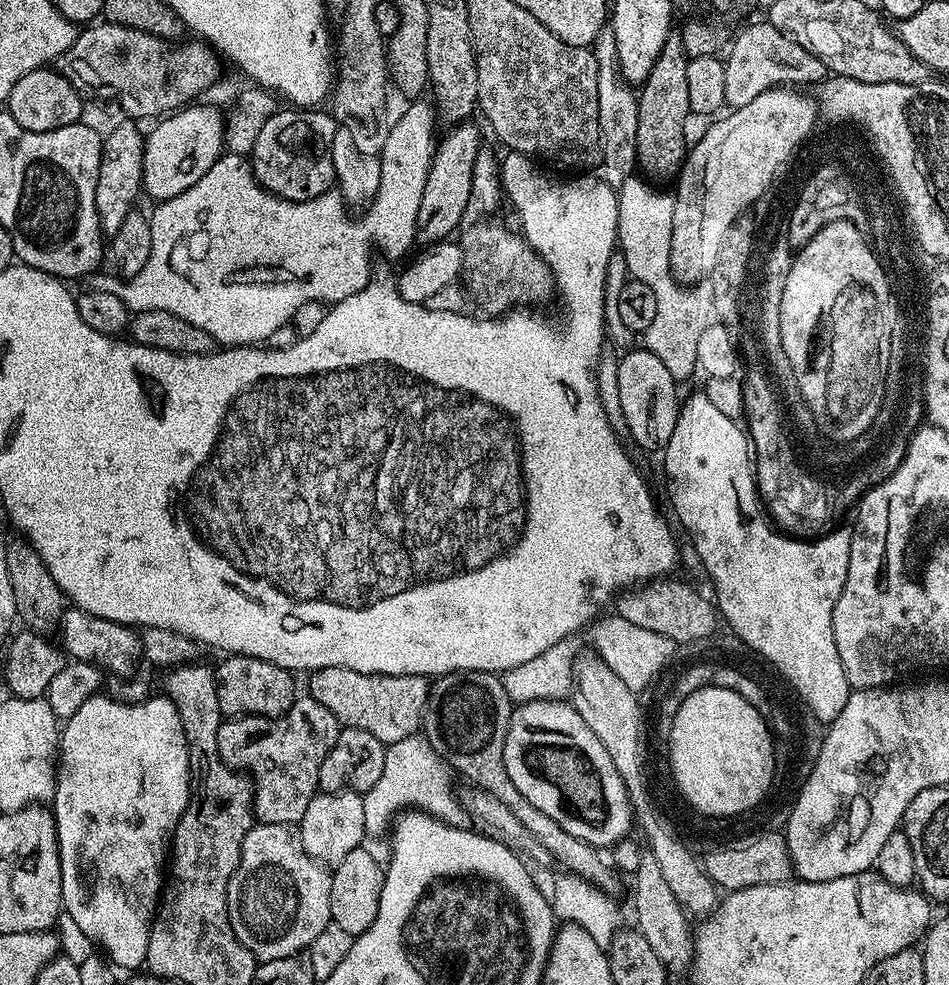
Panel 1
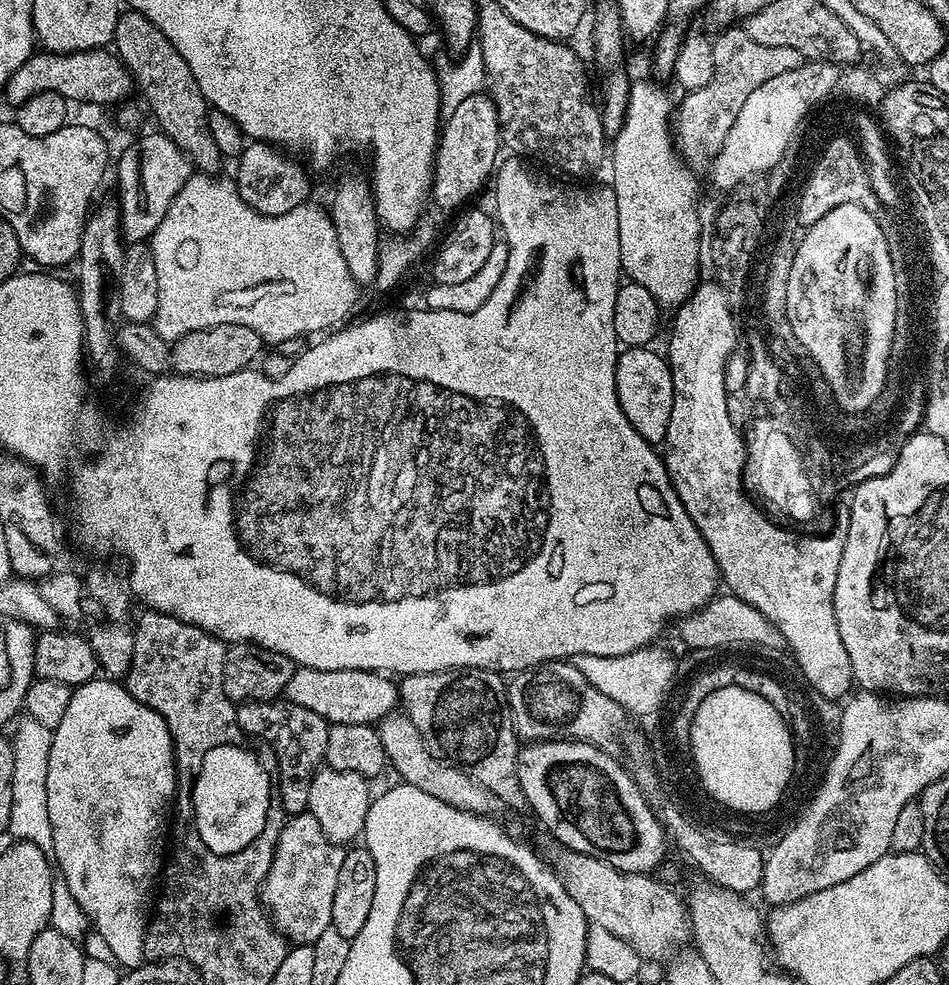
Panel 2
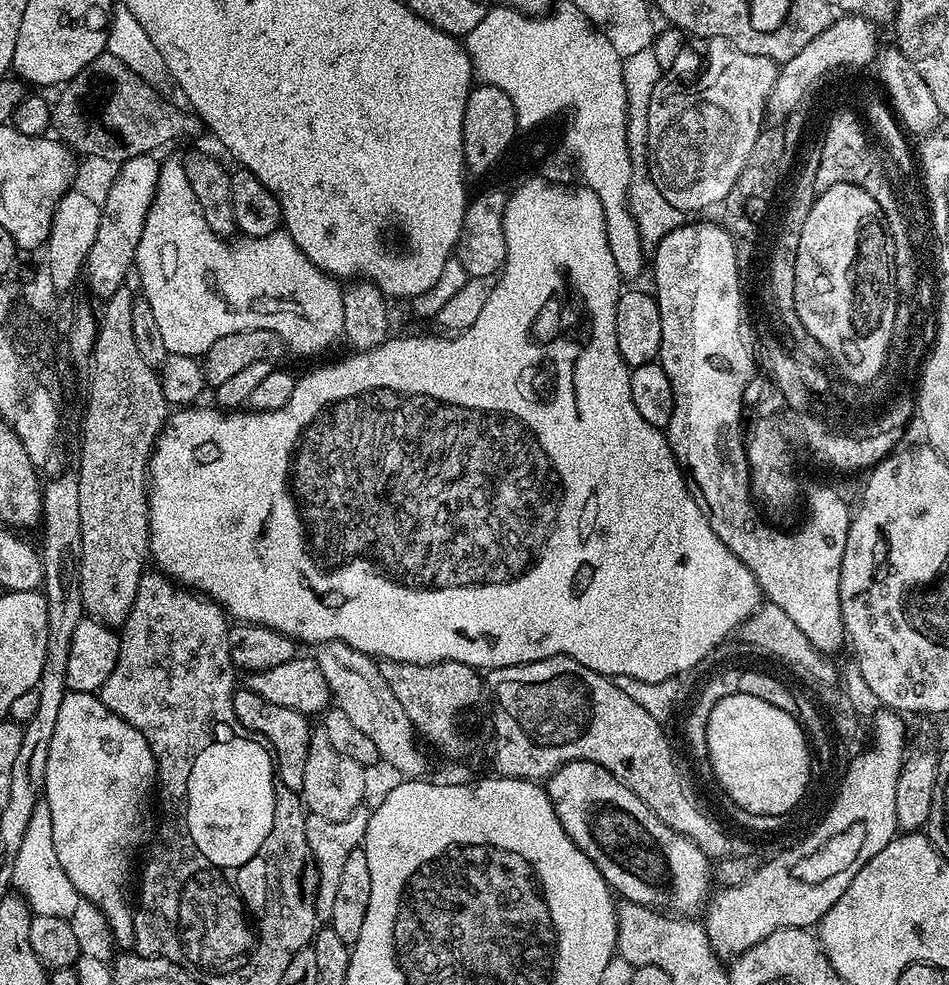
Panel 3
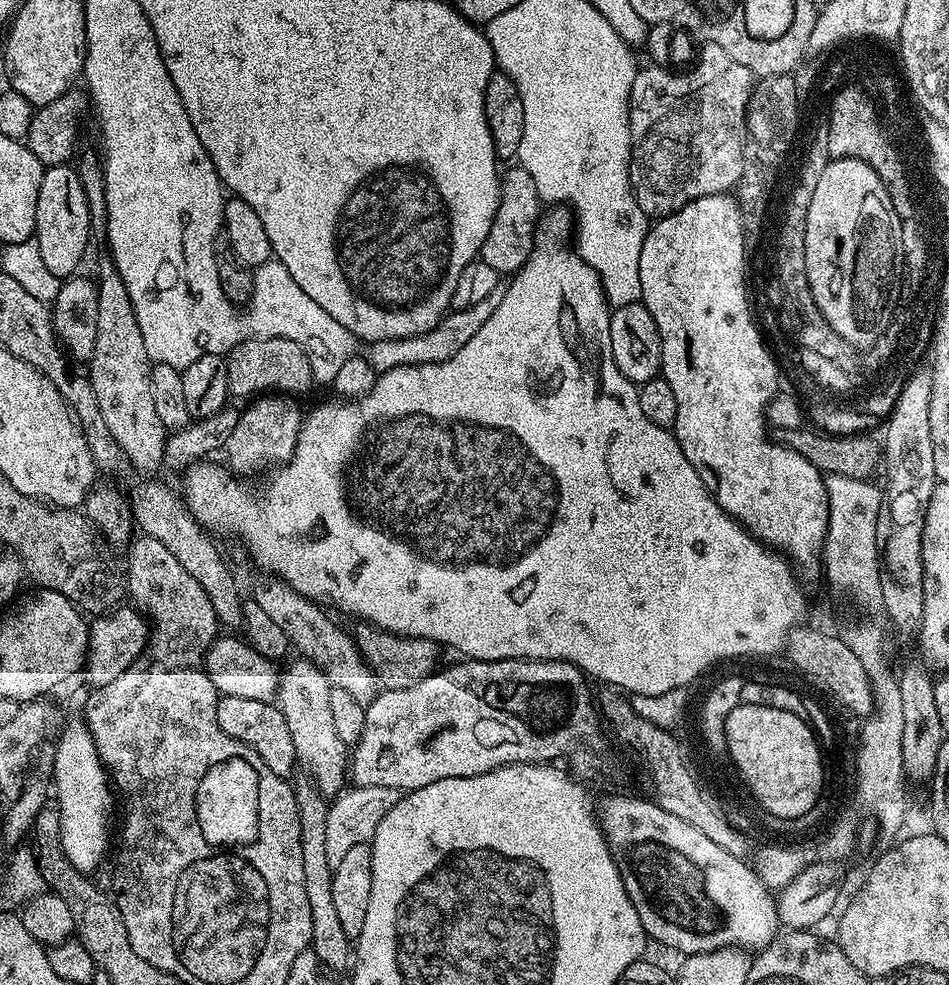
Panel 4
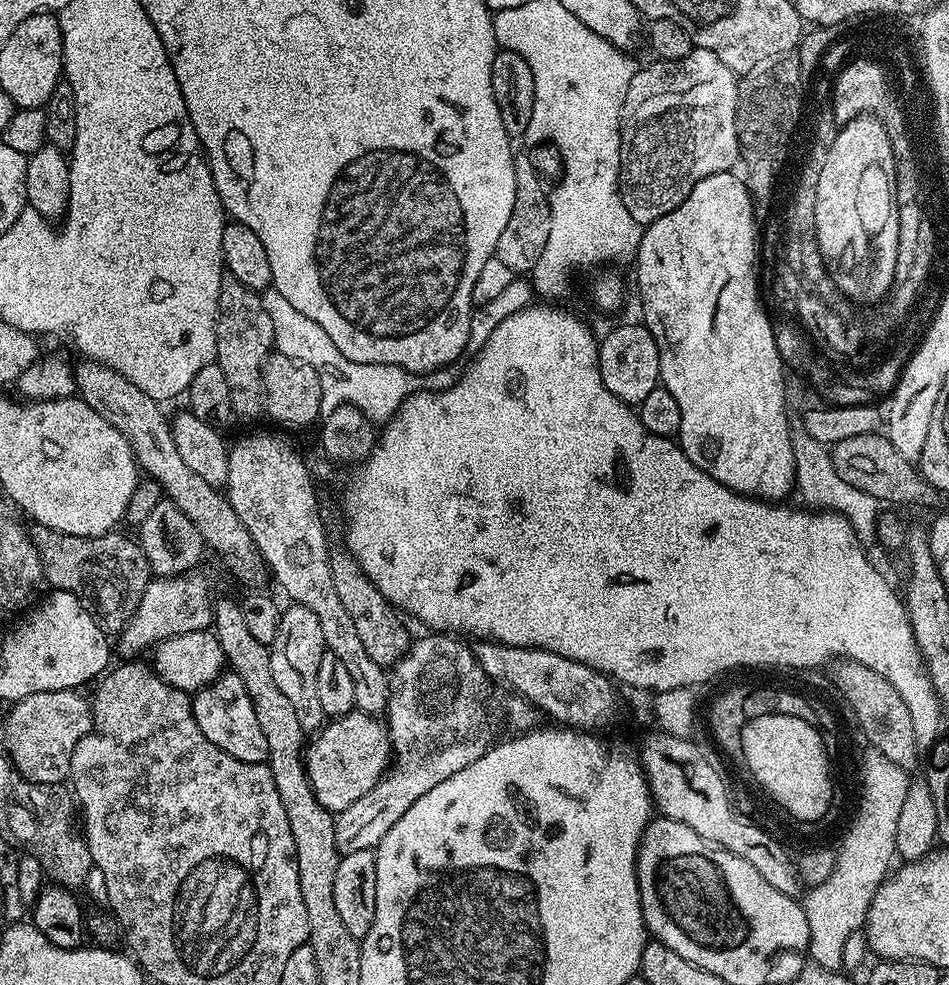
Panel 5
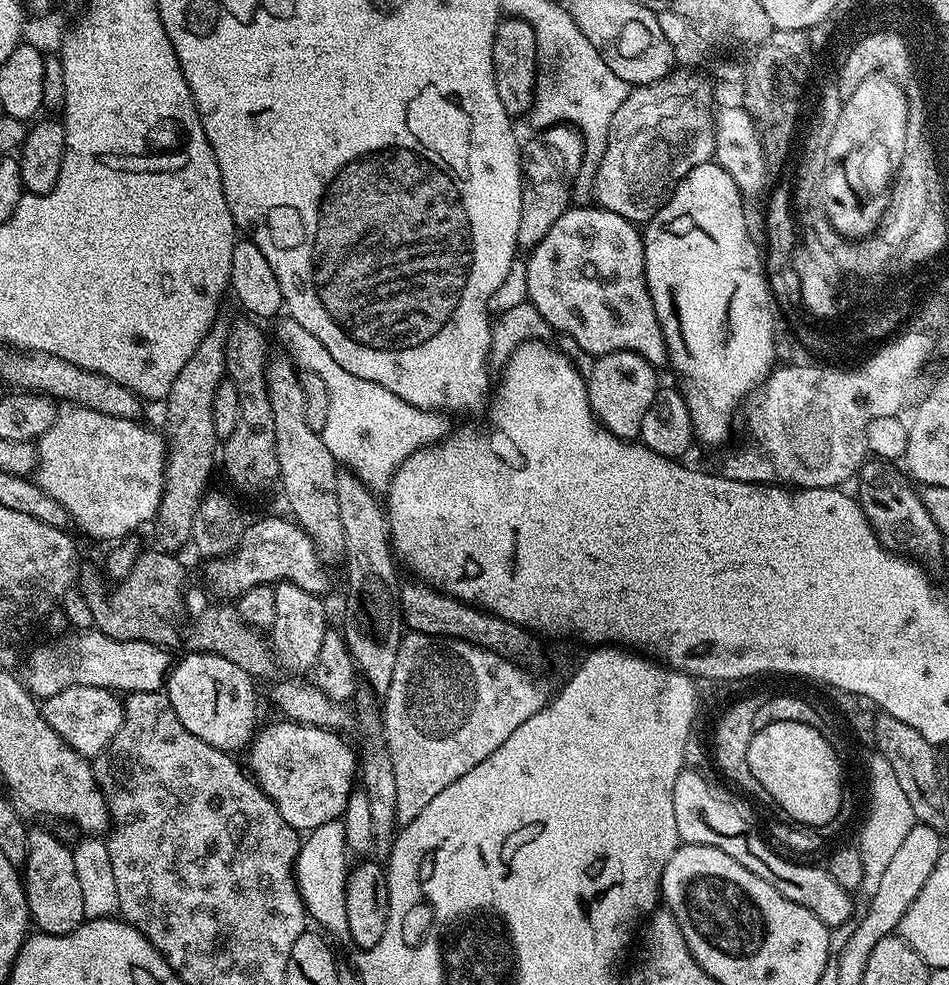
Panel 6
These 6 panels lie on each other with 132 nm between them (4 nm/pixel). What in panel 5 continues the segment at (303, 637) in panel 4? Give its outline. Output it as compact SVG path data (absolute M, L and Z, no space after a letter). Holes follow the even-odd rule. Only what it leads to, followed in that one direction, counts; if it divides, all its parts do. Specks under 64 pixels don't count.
M81 359L75 365L76 391L79 399L90 406L114 430L118 430L130 442L132 453L136 455L137 465L149 477L155 479L163 488L163 495L183 510L197 530L202 534L205 545L212 548L229 564L230 567L248 583L252 584L260 575L265 575L266 565L263 557L257 551L246 526L238 518L238 514L232 508L227 495L219 488L211 488L186 462L182 462L182 454L178 454L178 446L174 446L174 434L169 417L164 417L161 401L150 398L143 390L138 390L134 382L122 378L110 366L99 364L97 360Z

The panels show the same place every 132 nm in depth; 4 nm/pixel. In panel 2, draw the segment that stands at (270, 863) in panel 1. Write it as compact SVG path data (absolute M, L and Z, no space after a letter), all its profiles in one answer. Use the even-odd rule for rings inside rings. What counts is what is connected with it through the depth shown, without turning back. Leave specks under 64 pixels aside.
M298 812L285 819L278 834L272 865L260 889L260 902L272 925L293 945L312 945L322 930L332 926L334 889L344 854L341 845L332 844L324 837L318 818L314 818L311 812Z

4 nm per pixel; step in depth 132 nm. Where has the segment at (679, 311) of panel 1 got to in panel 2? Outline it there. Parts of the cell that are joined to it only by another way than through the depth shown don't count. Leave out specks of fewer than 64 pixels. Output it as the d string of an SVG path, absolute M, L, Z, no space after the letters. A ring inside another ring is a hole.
M633 81L625 120L610 144L612 180L618 205L619 260L623 275L631 282L646 286L663 309L675 310L696 291L700 282L700 214L697 211L698 180L677 152L672 131L672 104L667 92L648 81Z

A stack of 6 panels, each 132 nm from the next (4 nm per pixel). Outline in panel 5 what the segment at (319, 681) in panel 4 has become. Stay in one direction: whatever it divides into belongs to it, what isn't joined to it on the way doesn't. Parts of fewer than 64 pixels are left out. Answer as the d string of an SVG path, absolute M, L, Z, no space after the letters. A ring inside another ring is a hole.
M292 604L285 607L280 613L280 625L278 626L278 638L270 645L270 667L274 670L274 682L286 694L286 699L294 705L298 714L298 722L302 722L305 733L312 734L324 727L326 717L322 710L322 702L318 698L318 666L322 663L326 649L322 638L322 626L318 626L318 618L306 606Z

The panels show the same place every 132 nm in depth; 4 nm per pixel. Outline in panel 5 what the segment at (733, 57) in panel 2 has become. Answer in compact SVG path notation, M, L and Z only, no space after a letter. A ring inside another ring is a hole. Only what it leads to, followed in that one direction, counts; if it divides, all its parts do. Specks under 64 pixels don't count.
M693 47L692 52L686 54L686 58L677 60L656 58L653 61L653 64L648 64L645 68L643 65L636 69L634 78L630 82L628 101L624 103L620 130L620 197L626 210L630 210L630 218L634 218L634 222L638 222L642 226L650 226L655 220L661 220L666 214L670 214L670 210L674 210L679 204L682 204L690 194L690 190L694 190L694 186L698 186L698 182L702 182L702 178L710 178L710 174L735 169L742 156L739 134L735 126L737 73L731 72L717 56L705 48Z

